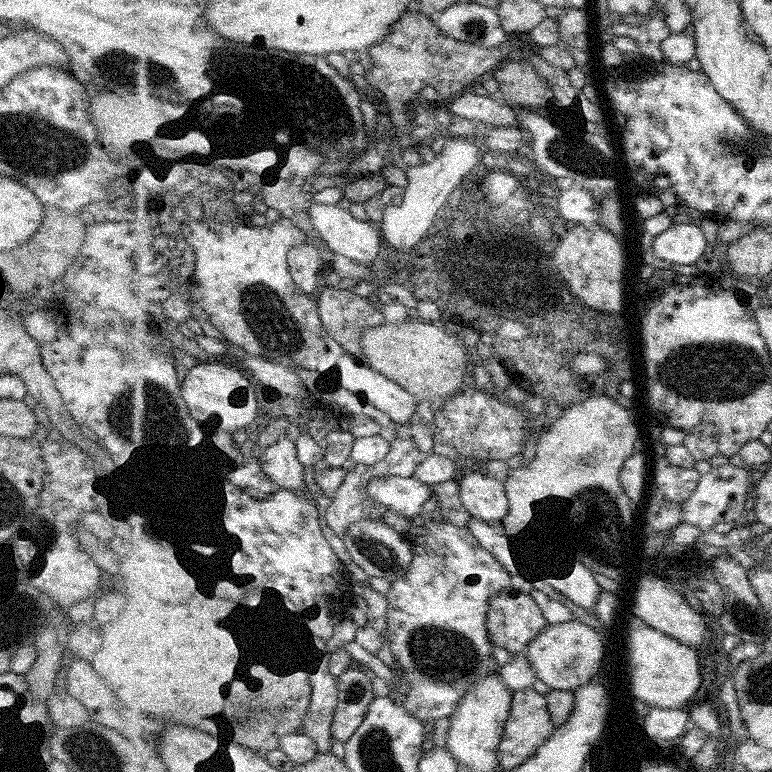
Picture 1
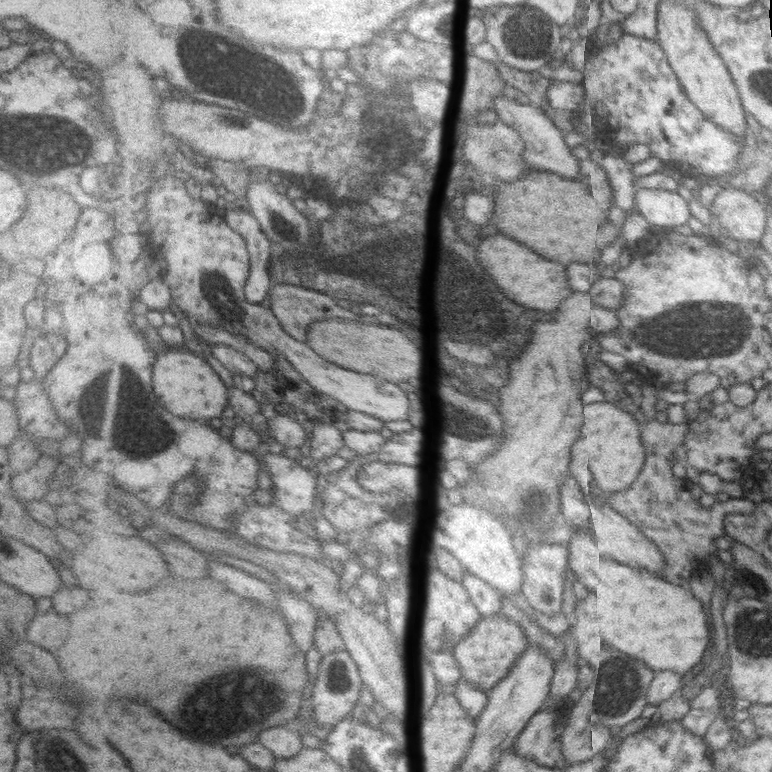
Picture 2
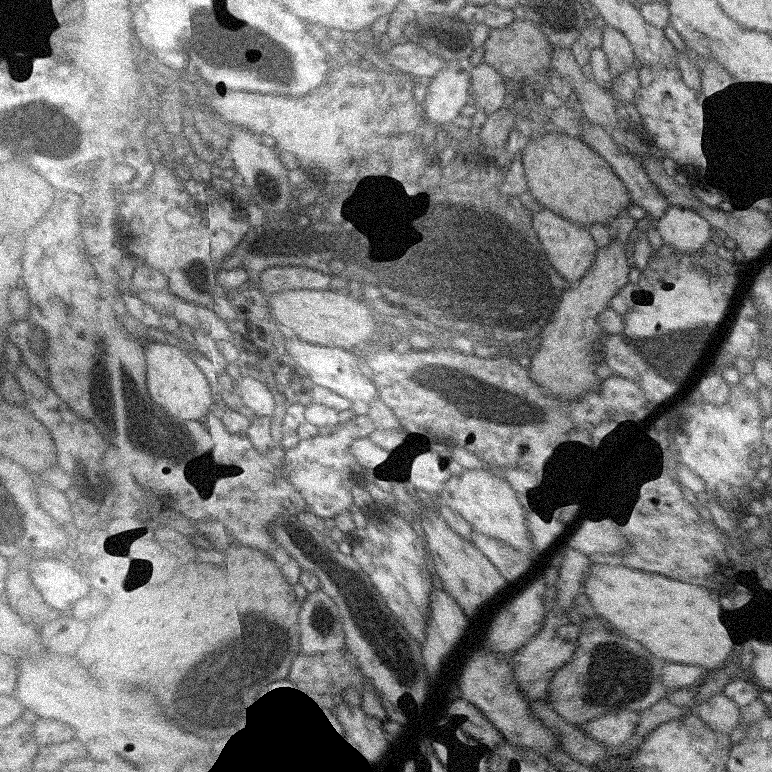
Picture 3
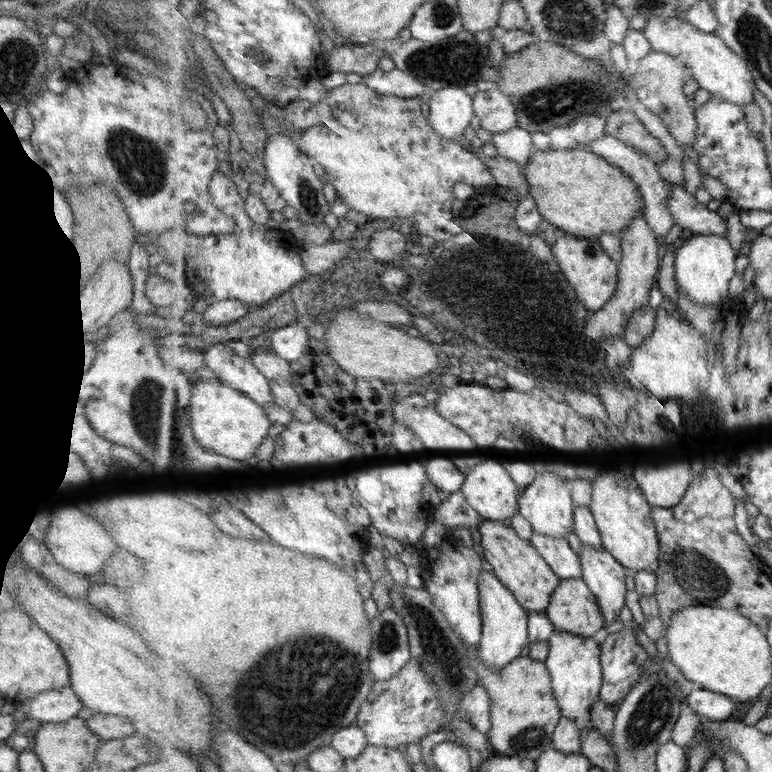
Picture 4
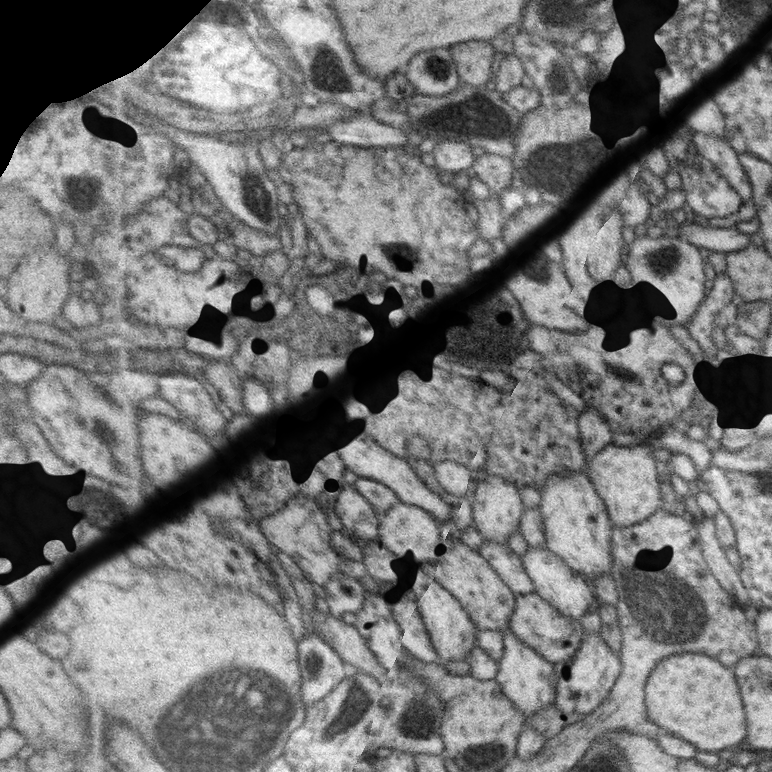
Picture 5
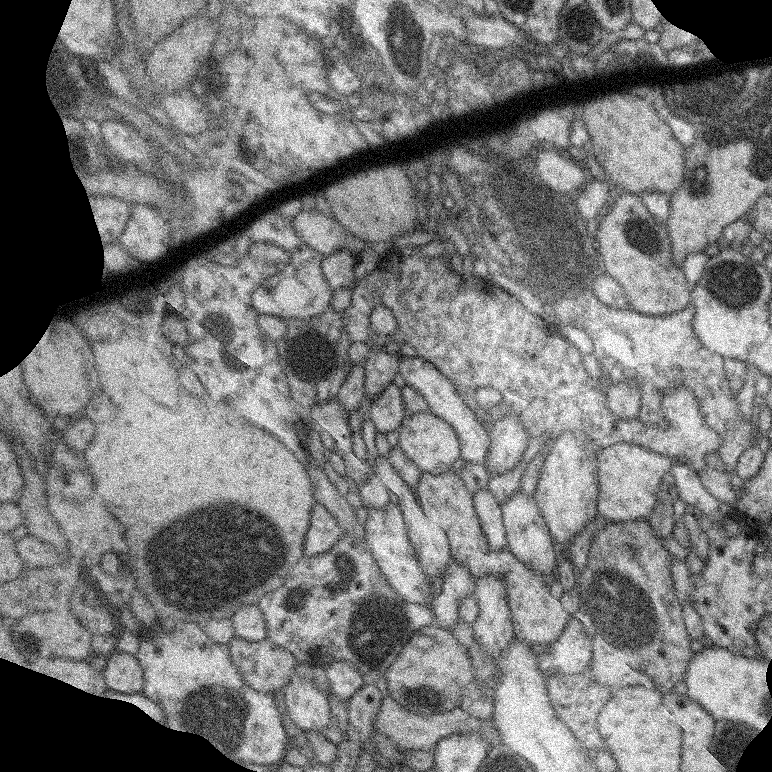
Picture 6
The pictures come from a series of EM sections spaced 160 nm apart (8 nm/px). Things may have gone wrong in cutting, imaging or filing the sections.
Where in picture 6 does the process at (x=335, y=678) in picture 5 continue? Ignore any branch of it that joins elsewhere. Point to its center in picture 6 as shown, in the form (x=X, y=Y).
(x=325, y=532)

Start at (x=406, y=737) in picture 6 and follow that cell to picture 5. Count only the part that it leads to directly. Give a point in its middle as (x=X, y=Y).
(x=671, y=602)

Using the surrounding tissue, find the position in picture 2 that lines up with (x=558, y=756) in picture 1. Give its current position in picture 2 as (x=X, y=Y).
(x=474, y=766)

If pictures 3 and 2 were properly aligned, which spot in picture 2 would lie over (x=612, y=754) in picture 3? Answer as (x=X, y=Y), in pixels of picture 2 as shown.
(x=598, y=771)

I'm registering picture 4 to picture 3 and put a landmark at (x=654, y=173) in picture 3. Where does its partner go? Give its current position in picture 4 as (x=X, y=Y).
(x=690, y=192)

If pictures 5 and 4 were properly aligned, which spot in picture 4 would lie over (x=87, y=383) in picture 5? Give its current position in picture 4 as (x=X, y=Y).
(x=141, y=358)

